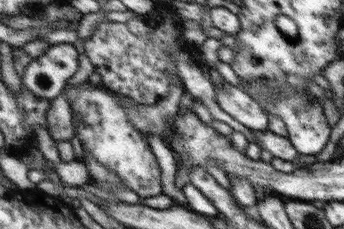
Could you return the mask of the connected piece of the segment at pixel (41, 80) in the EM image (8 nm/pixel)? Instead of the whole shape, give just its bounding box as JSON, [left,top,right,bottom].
[22,44,79,101]

